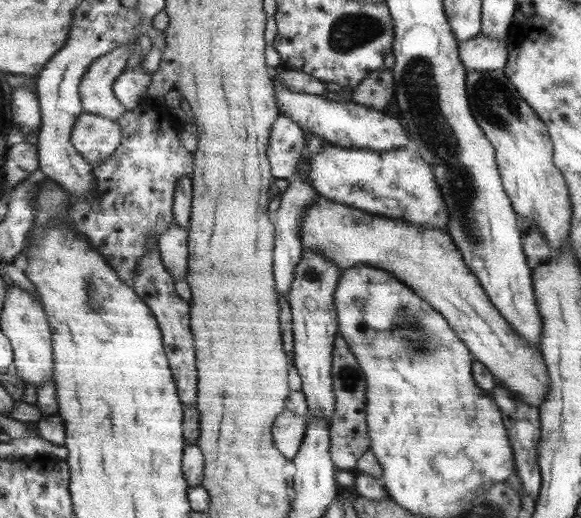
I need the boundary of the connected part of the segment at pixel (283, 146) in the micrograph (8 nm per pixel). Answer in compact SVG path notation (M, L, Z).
M281 114L271 129L271 142L267 149L274 178L293 178L302 164L306 147L305 132L300 124Z

